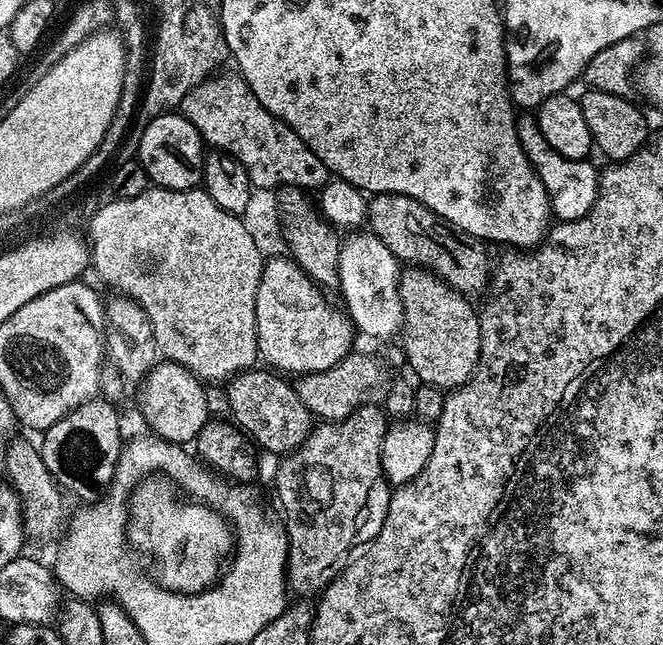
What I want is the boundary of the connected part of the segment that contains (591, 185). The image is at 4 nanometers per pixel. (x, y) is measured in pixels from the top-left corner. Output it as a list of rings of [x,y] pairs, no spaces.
[[[520,114],[516,117],[518,142],[522,142],[522,150],[526,158],[534,166],[542,186],[546,186],[548,200],[552,204],[552,215],[557,221],[577,220],[582,218],[594,206],[596,195],[600,189],[600,172],[592,165],[591,159],[575,160],[566,158],[542,138],[542,130],[538,126],[535,115]]]

